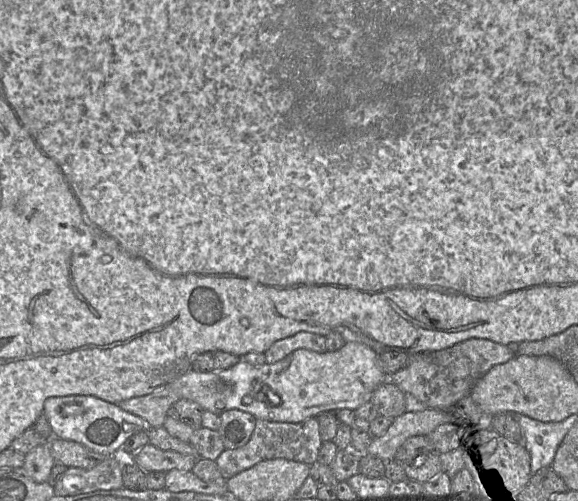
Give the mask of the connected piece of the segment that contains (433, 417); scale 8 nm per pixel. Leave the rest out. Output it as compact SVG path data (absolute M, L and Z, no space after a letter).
M426 409L417 412L404 412L392 420L388 430L379 437L373 437L364 453L376 456L385 462L393 460L397 449L412 436L427 436L443 425L456 425L449 421L443 412Z

